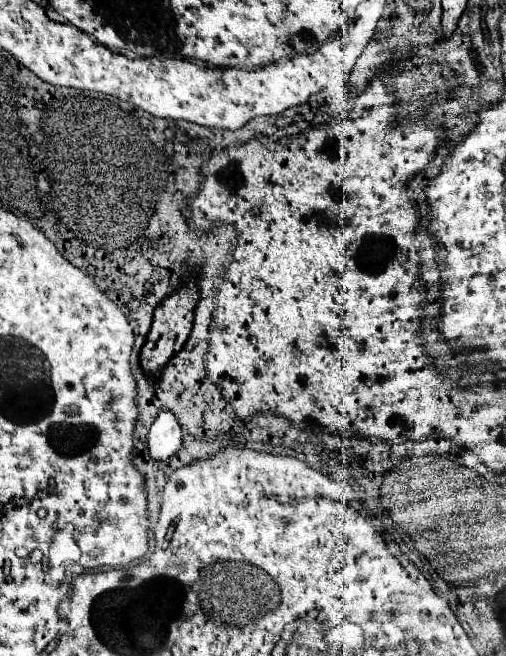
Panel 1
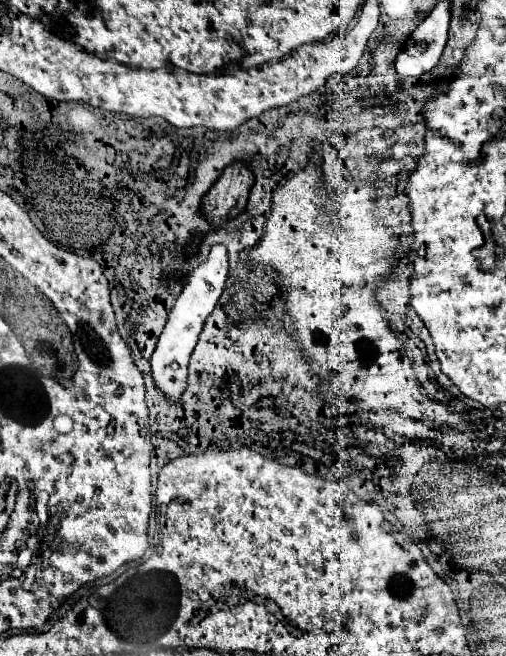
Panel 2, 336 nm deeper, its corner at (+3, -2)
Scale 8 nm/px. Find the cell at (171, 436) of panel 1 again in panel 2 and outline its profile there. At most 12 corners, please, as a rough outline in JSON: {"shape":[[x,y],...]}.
{"shape":[[213,245],[187,273],[151,357],[171,401],[185,391],[189,357],[223,293],[227,249]]}

